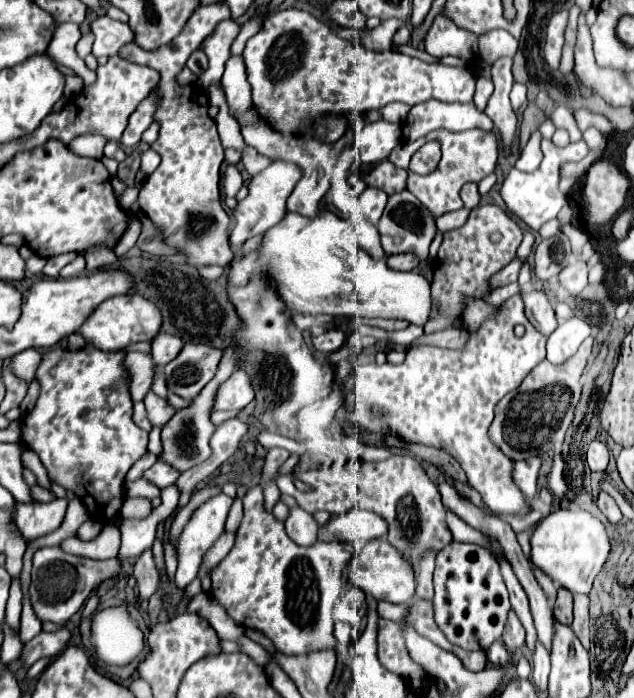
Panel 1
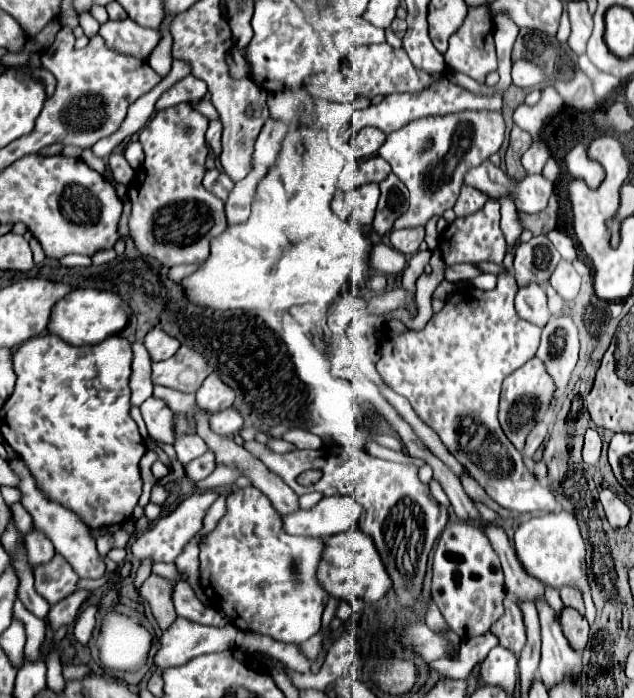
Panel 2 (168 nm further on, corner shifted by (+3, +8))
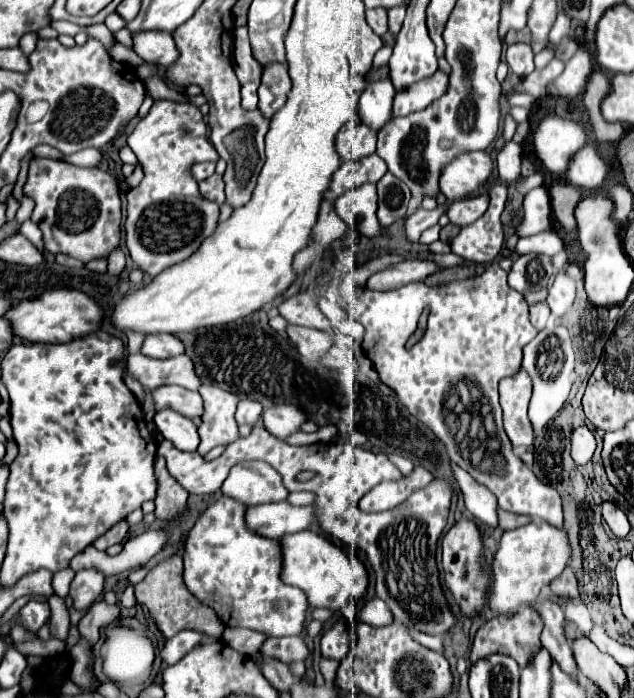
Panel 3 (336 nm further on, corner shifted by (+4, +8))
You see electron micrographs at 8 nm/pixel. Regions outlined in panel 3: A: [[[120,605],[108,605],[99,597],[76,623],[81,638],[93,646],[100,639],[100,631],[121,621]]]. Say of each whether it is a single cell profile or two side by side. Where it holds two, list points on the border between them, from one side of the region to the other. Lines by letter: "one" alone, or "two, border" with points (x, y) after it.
A: one

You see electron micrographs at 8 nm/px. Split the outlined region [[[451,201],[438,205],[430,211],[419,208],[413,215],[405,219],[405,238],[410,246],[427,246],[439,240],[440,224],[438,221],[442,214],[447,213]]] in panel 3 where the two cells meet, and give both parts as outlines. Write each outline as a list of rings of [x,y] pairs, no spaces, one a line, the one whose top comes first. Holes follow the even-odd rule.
[[[450,200],[430,211],[419,208],[413,215],[404,218],[406,222],[405,238],[409,241],[410,246],[414,246],[414,243],[415,246],[419,245],[424,230],[428,230],[428,227],[432,227],[432,225],[437,225],[441,215],[448,212],[449,206],[451,206]]]
[[[440,224],[432,225],[432,227],[428,227],[428,230],[424,230],[423,235],[421,235],[419,240],[420,246],[427,246],[430,243],[434,243],[434,241],[439,240],[439,233],[441,226]]]

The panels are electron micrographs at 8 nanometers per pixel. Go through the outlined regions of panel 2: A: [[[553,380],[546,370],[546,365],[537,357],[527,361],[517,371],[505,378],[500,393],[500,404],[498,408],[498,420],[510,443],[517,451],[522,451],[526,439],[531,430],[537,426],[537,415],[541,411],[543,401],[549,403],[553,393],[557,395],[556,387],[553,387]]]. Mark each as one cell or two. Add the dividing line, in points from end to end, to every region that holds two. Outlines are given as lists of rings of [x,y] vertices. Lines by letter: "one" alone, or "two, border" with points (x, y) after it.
A: one

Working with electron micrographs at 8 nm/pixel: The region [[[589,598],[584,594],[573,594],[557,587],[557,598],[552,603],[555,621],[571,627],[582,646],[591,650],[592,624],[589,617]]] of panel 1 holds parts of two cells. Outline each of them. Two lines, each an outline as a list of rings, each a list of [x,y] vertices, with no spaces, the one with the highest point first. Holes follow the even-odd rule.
[[[557,587],[557,598],[552,603],[555,621],[561,625],[571,627],[573,623],[573,593]]]
[[[573,594],[573,623],[571,628],[582,646],[590,651],[592,646],[592,624],[589,617],[589,602],[587,595]]]

